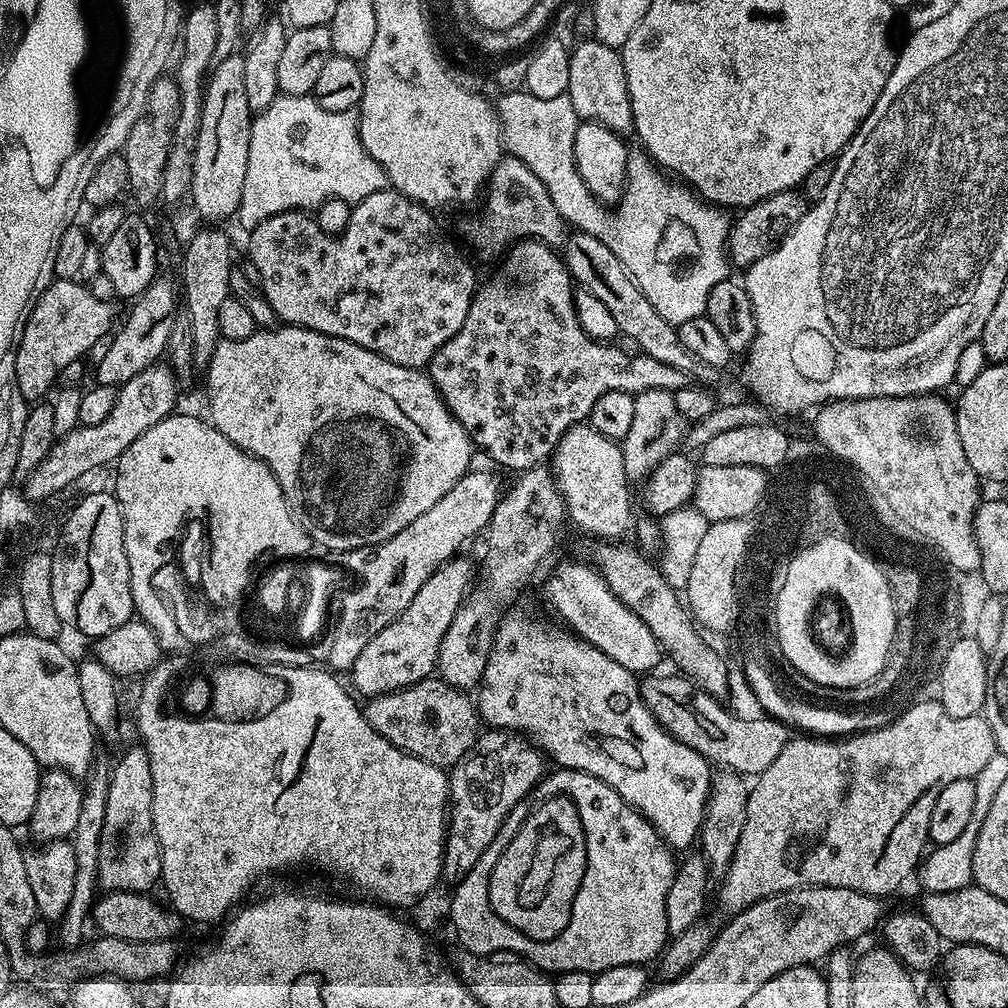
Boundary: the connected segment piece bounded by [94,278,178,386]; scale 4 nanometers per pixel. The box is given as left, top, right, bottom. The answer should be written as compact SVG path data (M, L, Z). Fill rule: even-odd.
M157 278L146 291L131 301L132 309L129 310L124 325L115 329L114 335L107 341L108 349L101 354L100 361L96 364L95 383L119 385L134 378L134 374L152 367L161 359L160 355L165 355L174 325L177 323L176 298L178 302L177 289L176 292L172 289L171 282Z

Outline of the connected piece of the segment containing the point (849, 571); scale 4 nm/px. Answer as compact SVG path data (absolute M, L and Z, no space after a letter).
M825 538L818 540L812 552L804 550L804 557L798 559L788 572L788 584L782 588L782 595L779 604L779 627L782 654L785 661L789 665L791 663L802 675L808 680L813 680L816 684L821 684L824 688L836 688L835 690L843 690L858 687L873 680L884 669L884 663L888 660L888 651L891 648L892 639L895 636L895 610L892 605L892 595L890 594L890 586L888 580L882 574L882 570L876 565L875 560L867 551L855 549L849 543L844 541L831 542Z

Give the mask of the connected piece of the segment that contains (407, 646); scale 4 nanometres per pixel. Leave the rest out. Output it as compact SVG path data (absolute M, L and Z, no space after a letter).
M460 559L449 560L433 576L426 578L422 590L414 594L414 602L410 602L408 609L398 618L394 618L394 622L378 630L374 638L366 642L362 654L354 658L350 676L353 686L364 698L399 692L401 688L409 688L410 685L429 679L433 675L442 638L450 622L454 622L454 614L458 614L461 604L464 603L470 581L473 579L471 566Z

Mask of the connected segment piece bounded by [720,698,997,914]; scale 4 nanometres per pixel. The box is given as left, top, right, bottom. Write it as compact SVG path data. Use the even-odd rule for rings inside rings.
M929 698L921 699L913 708L908 708L896 721L885 723L883 727L874 729L872 731L862 731L859 734L849 735L847 738L832 739L832 738L804 738L808 740L796 740L796 738L789 739L788 745L782 750L782 754L778 754L778 758L774 758L774 762L770 762L770 766L766 766L766 770L760 773L759 776L755 777L754 783L751 785L748 801L746 802L746 822L742 826L742 834L738 838L738 850L734 850L734 858L729 862L726 871L723 873L724 885L720 888L720 904L728 911L728 914L735 914L741 912L743 908L749 908L751 904L756 904L760 900L766 899L768 896L776 896L780 892L789 892L795 888L806 888L809 886L815 886L817 888L849 888L855 892L861 892L867 896L874 896L877 898L885 898L891 892L896 892L904 884L904 879L917 871L918 865L921 863L922 854L920 851L923 850L924 844L929 843L928 838L928 823L930 822L930 810L934 810L934 802L938 802L938 794L942 794L945 786L950 786L950 782L958 782L958 778L966 778L967 780L973 779L979 774L979 771L986 766L986 762L989 762L992 755L997 753L996 743L994 742L994 734L990 730L987 720L984 719L983 715L977 714L970 718L950 718L950 714L946 714L944 709L939 702L935 699L928 700Z

